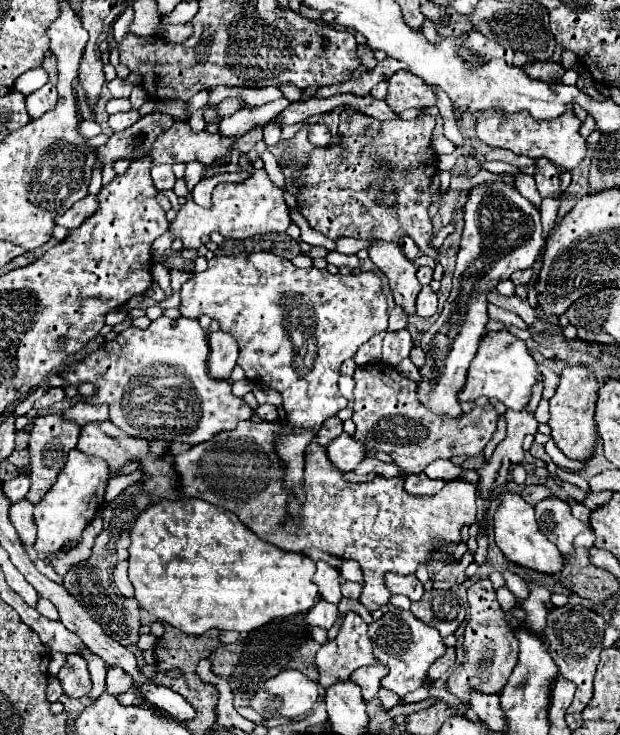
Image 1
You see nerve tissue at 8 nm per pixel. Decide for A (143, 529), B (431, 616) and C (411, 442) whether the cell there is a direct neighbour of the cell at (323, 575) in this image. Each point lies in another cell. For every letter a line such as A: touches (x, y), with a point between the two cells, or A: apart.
A: touches (313, 578)
B: apart
C: apart

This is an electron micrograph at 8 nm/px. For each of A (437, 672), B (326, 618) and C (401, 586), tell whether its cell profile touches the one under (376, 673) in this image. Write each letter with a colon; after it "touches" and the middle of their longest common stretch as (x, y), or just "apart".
A: apart
B: apart
C: apart

